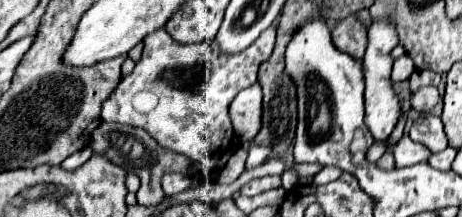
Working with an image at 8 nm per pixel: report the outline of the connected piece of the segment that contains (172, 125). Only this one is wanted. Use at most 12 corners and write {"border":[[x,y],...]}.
{"border":[[164,29],[102,103],[194,161],[234,141],[228,105],[274,51]]}

